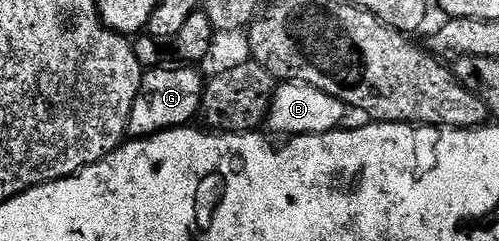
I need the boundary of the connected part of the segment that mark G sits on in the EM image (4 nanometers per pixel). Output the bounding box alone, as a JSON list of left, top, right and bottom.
[126,65,204,140]

